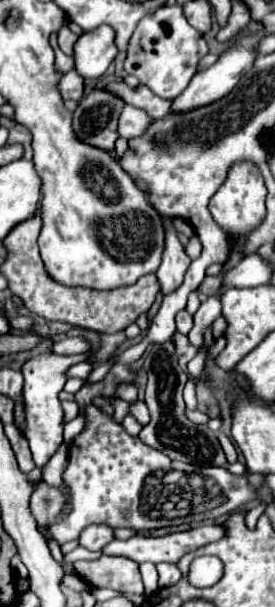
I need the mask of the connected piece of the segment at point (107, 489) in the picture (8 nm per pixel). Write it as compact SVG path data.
M94 404L86 408L86 426L70 444L64 482L70 488L70 502L72 502L72 512L64 520L60 518L60 510L64 506L64 496L60 494L60 490L46 486L42 482L30 500L40 532L44 530L44 526L48 526L50 534L58 540L58 544L78 538L84 526L88 524L108 524L112 528L134 528L144 532L150 528L178 526L178 524L218 518L222 514L230 514L248 500L258 498L258 494L252 488L248 488L246 476L232 476L226 468L214 468L214 466L200 468L180 460L172 460L160 450L154 450L148 444L144 444L138 436L130 436L120 422L116 422L110 414L96 408Z

